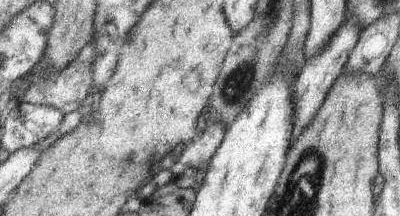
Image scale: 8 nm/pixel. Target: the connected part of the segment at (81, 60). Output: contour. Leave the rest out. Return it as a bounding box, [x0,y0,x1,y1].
[22,42,95,115]

